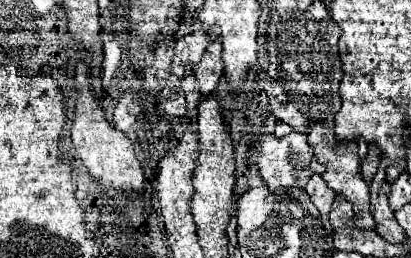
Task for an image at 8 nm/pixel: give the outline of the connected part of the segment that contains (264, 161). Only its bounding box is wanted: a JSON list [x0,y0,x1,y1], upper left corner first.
[250,132,324,192]

